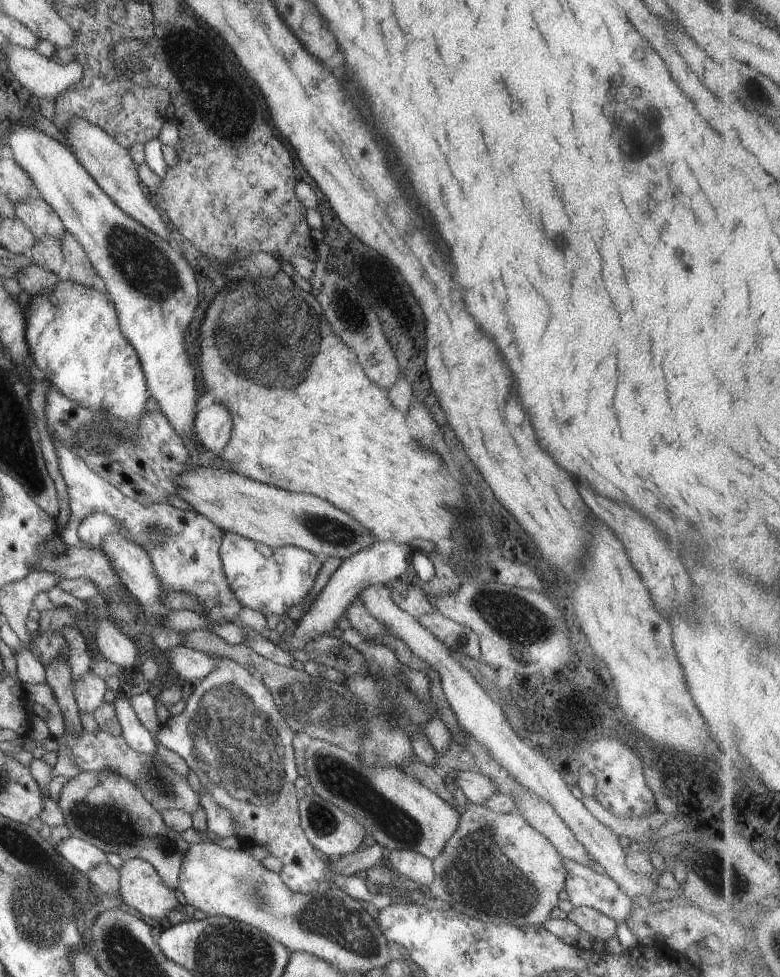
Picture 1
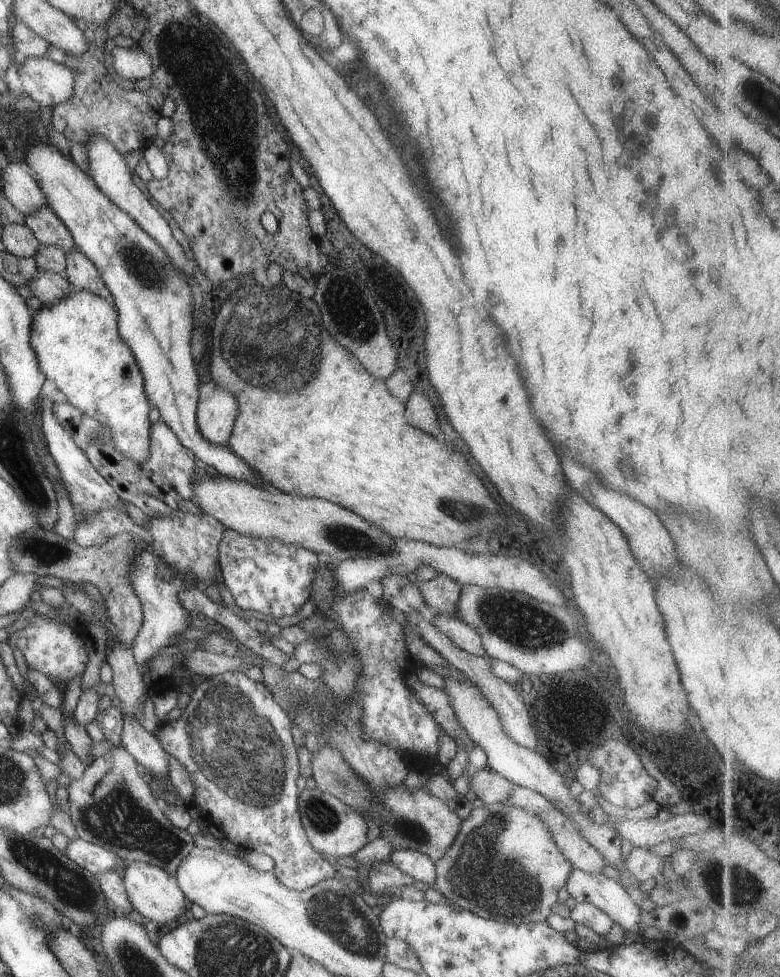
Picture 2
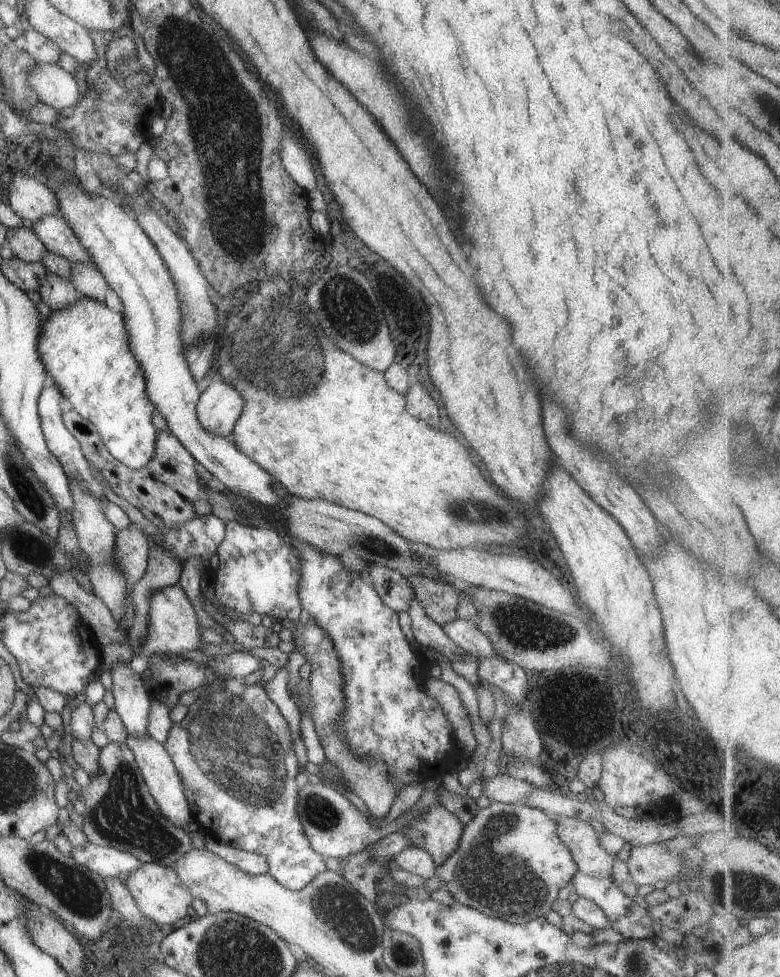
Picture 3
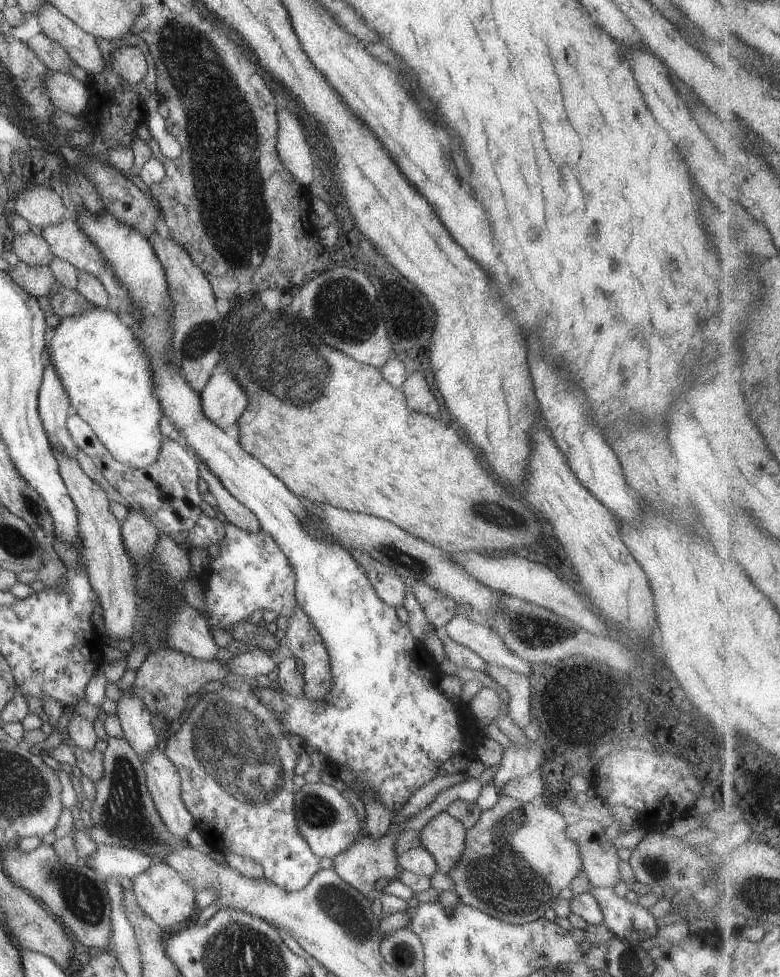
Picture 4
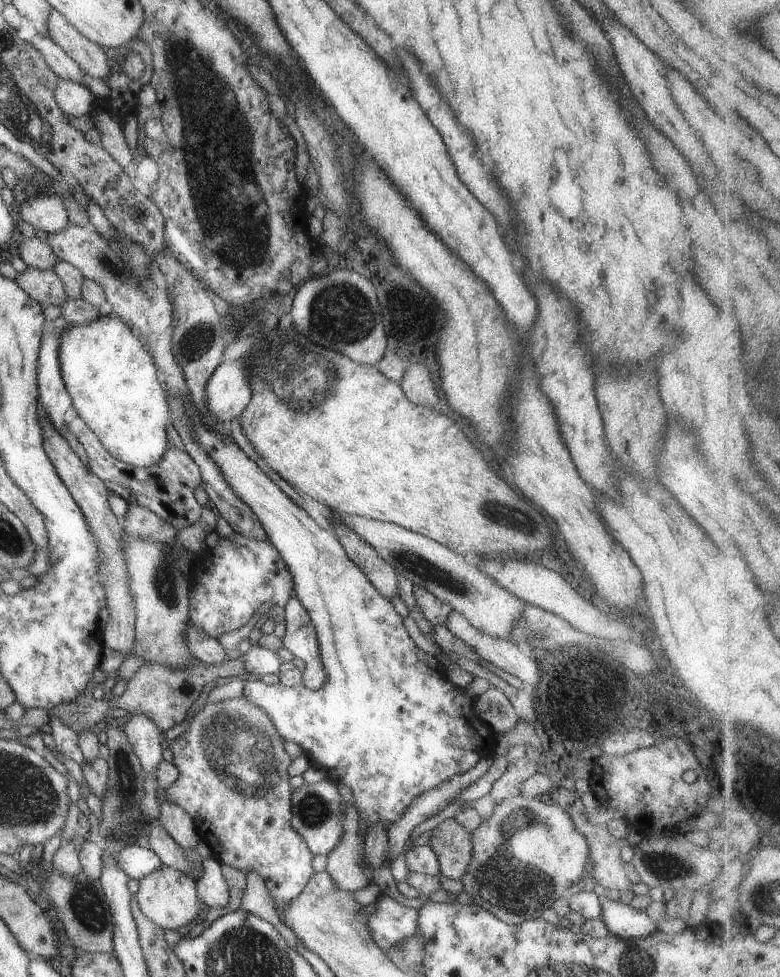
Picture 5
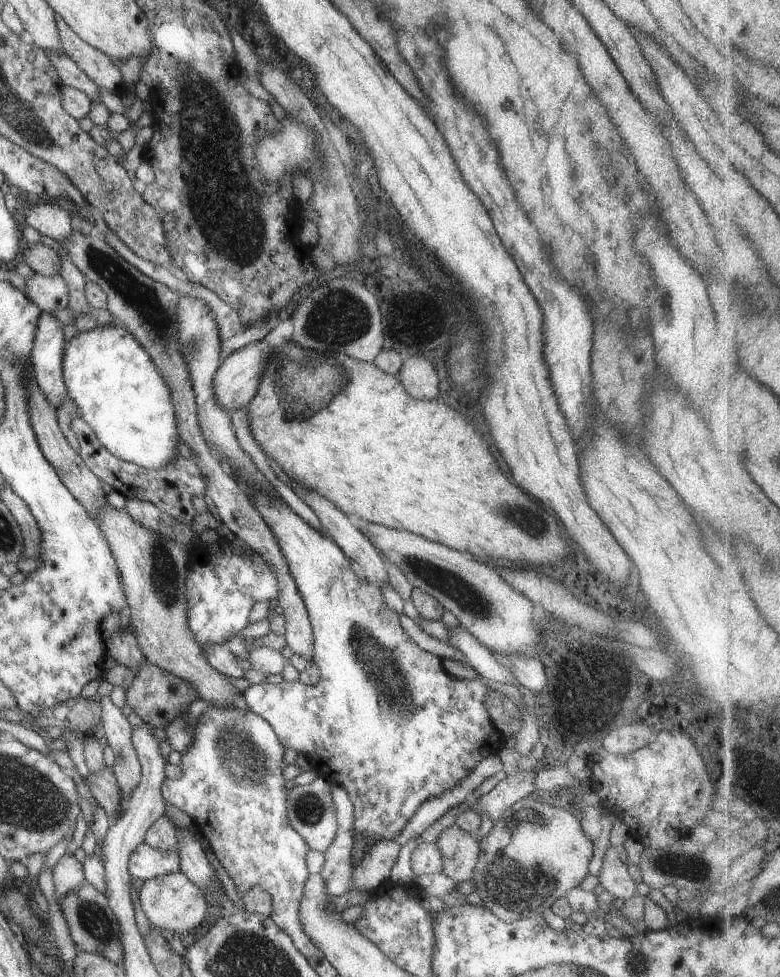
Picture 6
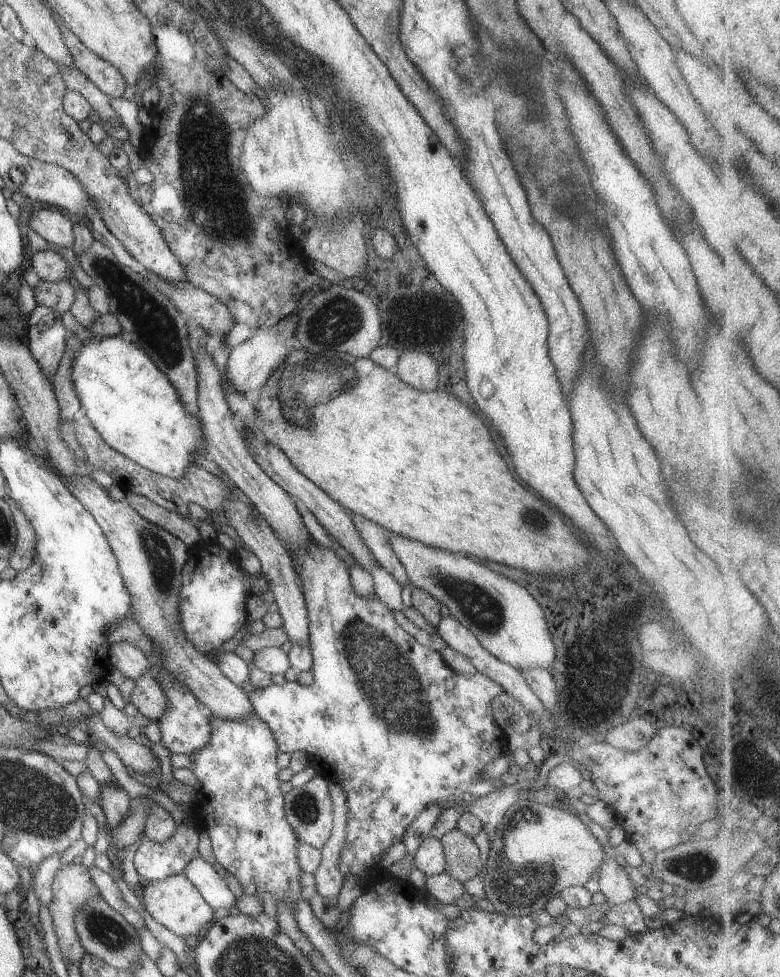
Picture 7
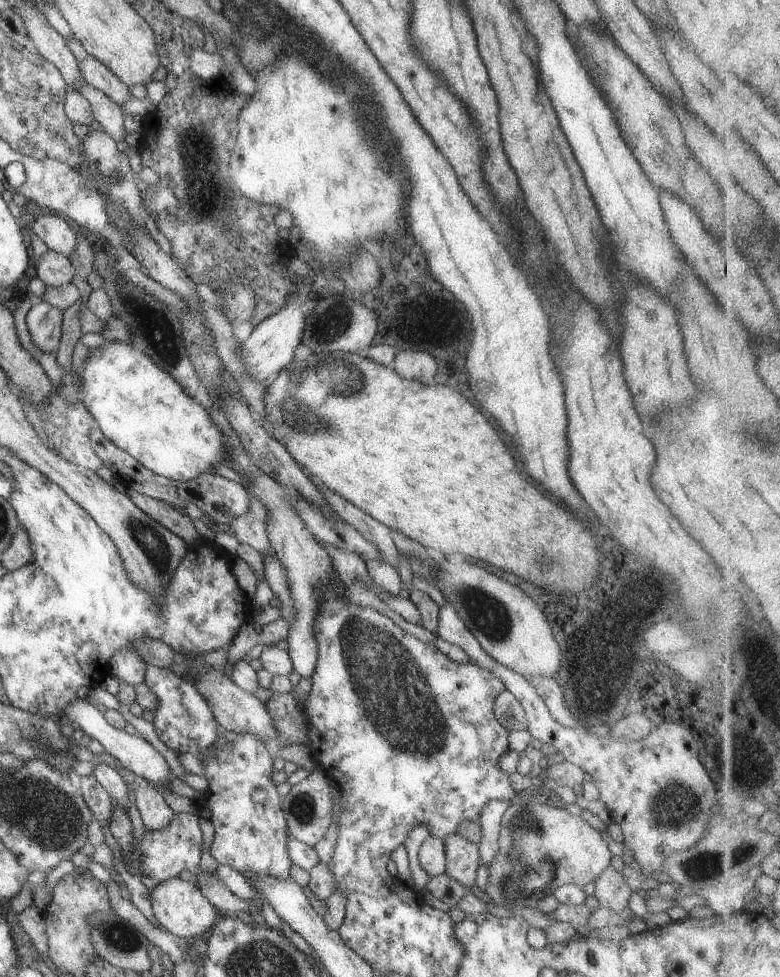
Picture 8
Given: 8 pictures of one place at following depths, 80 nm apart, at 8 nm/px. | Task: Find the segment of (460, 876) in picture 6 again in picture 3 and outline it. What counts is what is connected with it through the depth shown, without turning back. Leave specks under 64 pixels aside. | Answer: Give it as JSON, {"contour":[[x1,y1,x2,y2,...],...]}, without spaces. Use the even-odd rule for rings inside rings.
{"contour":[[431,805,416,817,409,819,408,823,397,831,409,840,411,847,428,852,433,862,439,866,454,851,463,827,461,821,452,812,441,805]]}

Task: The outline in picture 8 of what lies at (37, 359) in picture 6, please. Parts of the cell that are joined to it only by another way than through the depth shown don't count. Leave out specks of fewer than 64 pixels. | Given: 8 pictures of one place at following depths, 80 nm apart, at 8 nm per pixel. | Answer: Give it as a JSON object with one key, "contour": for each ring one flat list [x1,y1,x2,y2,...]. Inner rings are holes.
{"contour":[[45,301,33,305,25,316,31,342,41,352,56,352,61,336,62,312]]}

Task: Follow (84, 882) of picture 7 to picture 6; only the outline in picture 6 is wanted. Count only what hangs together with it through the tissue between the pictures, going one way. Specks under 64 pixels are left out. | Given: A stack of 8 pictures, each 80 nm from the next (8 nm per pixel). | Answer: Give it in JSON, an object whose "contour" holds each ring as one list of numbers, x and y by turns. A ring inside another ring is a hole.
{"contour":[[64,853,52,867,52,881,54,898,60,909,60,898,78,889,78,886,85,881,82,864,78,863,71,853]]}

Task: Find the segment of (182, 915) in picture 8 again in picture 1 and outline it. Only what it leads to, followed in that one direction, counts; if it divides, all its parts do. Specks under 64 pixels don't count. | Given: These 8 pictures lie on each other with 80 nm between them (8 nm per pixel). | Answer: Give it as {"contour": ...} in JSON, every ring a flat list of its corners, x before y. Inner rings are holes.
{"contour":[[146,860,123,861,118,870,118,894,126,907,161,920,173,908,183,908,179,892,170,889]]}

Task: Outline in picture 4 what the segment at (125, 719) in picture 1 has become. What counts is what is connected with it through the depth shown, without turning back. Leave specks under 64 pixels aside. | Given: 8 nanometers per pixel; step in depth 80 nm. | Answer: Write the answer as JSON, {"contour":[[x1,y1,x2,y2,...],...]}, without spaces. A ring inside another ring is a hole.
{"contour":[[152,748,140,760,145,773,146,787,157,809,160,821,176,837,184,838,193,829,194,820,180,797,180,778,174,764,164,752]]}

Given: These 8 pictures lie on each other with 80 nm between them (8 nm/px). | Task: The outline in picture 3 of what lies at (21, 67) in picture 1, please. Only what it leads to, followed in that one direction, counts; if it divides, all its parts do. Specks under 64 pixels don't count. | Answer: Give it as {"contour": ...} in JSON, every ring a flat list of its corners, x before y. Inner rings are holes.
{"contour":[[35,63,26,74,26,84,40,102,57,111,73,106,80,99,73,75,55,63]]}

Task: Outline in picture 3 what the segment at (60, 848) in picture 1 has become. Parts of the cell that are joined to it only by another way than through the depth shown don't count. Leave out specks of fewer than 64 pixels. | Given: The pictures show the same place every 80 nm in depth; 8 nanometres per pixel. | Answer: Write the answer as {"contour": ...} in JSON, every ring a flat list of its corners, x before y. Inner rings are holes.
{"contour":[[93,843,73,847,70,857,81,866,98,874,102,879,117,877,117,874,128,874,134,868,140,867,140,860,130,854]]}

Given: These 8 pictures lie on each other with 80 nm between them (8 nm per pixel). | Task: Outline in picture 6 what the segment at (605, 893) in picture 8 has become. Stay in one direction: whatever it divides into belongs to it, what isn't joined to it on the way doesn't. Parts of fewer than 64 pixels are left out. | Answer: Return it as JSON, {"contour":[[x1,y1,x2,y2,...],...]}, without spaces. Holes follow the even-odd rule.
{"contour":[[608,847,603,856,598,876,598,891,606,890,615,898,627,900,635,894,635,883,629,877,626,866,621,862,618,849]]}

